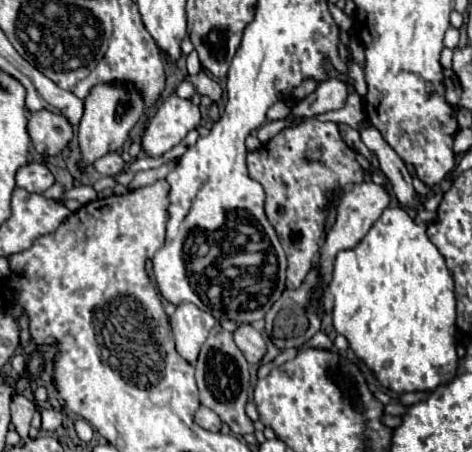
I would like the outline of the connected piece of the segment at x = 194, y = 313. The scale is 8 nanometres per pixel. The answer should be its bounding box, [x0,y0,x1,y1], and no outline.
[169,303,215,365]

